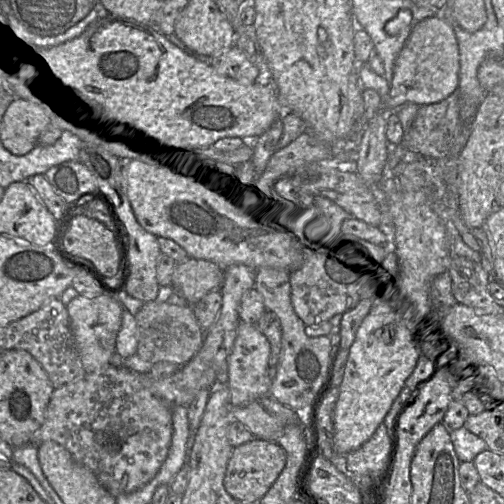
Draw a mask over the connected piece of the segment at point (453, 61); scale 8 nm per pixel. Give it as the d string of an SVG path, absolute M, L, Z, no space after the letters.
M428 17L418 22L399 52L390 90L382 98L382 108L394 110L404 104L427 105L443 101L459 86L459 51L449 23L442 17Z

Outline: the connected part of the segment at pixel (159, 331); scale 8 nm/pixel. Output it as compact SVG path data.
M153 300L145 302L134 317L138 342L136 354L145 361L153 364L167 361L183 366L202 345L205 331L200 328L191 305L181 306Z

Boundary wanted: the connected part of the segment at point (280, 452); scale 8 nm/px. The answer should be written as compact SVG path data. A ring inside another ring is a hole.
M254 436L249 442L233 448L225 472L224 487L237 502L259 502L285 465L286 452L277 441L268 441Z

